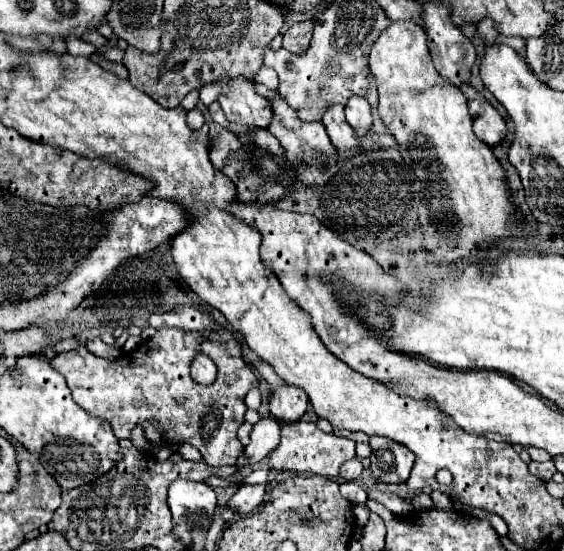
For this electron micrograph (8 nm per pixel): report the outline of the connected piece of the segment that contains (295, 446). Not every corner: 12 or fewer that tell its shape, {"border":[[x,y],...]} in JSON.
{"border":[[314,422],[282,426],[270,470],[336,478],[356,442]]}

